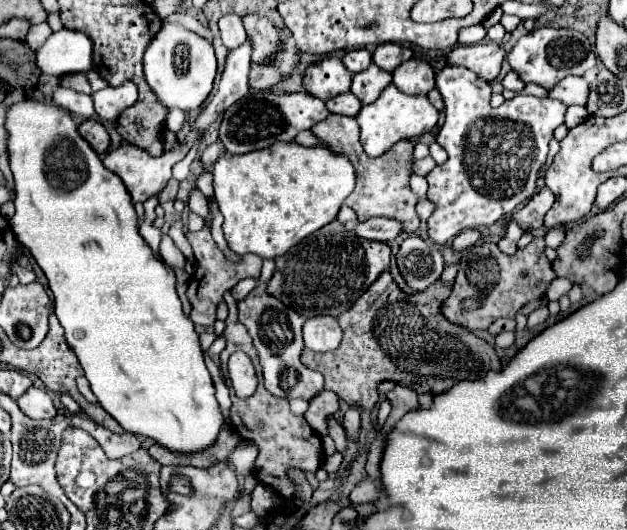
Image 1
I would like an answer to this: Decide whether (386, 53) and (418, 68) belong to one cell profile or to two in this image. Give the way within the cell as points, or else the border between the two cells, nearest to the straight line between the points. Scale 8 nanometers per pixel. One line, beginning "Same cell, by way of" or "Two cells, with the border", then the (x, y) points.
Two cells, with the border (392, 73), (400, 65), (402, 65), (402, 63), (405, 63), (406, 61), (413, 59), (413, 57)

